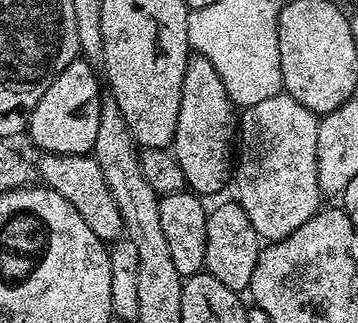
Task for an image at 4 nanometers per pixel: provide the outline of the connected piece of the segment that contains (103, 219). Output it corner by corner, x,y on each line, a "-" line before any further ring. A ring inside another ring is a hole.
44,153
36,161
36,170
39,180
60,195
76,211
86,225
90,227
101,241
111,243
117,240
124,230
121,212
118,211
117,204
114,203
113,196
110,195
106,185
105,175
98,166
95,156
91,154
80,155
58,155
57,153

